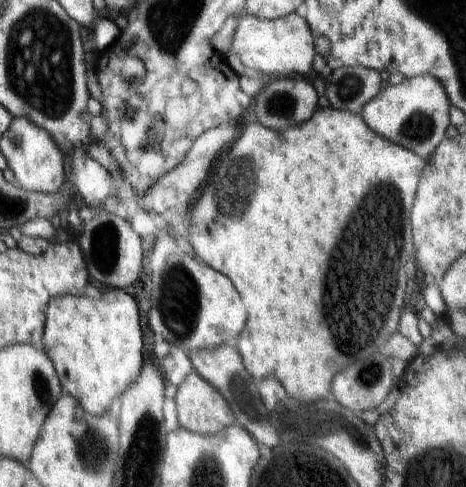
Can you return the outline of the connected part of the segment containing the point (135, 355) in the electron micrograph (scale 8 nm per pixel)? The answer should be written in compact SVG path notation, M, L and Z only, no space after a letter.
M105 288L97 298L52 297L45 315L42 349L56 369L61 388L75 396L86 412L108 412L112 400L131 386L144 364L136 301L123 289Z

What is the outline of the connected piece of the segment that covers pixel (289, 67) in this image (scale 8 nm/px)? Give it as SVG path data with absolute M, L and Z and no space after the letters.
M295 12L285 17L266 20L245 14L237 18L236 33L232 48L246 68L254 68L270 78L298 77L303 78L313 68L314 35L306 19Z

